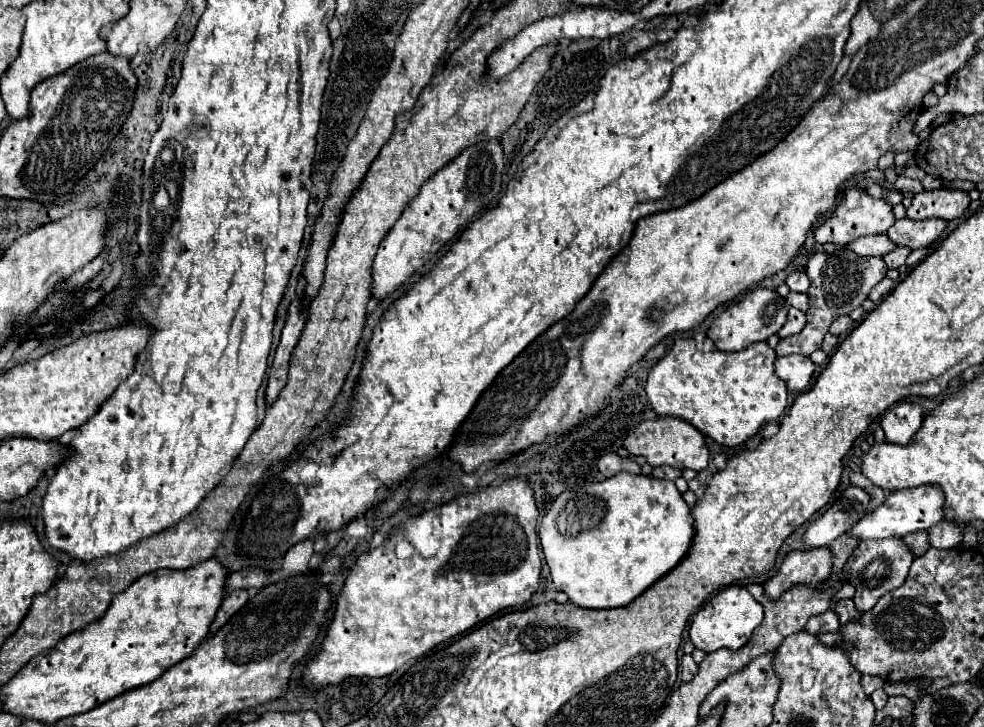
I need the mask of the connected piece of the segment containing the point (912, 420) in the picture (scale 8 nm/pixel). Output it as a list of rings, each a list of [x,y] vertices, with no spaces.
[[[897,403],[893,405],[883,417],[881,427],[885,429],[885,441],[907,445],[911,437],[917,433],[917,429],[923,423],[923,409],[917,403]]]

